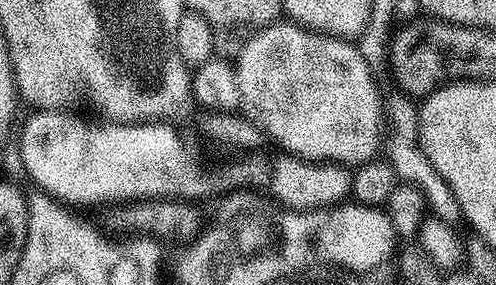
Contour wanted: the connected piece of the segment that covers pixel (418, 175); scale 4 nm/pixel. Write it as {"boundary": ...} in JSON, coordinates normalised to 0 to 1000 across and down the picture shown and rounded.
{"boundary":[[[817,330],[780,333],[774,351],[774,558],[798,596],[804,635],[831,646],[851,670],[859,698],[865,754],[877,772],[893,772],[917,793],[933,782],[927,709],[911,681],[911,653],[879,611],[879,582],[863,568],[863,540],[843,495],[843,379],[837,354]]]}

